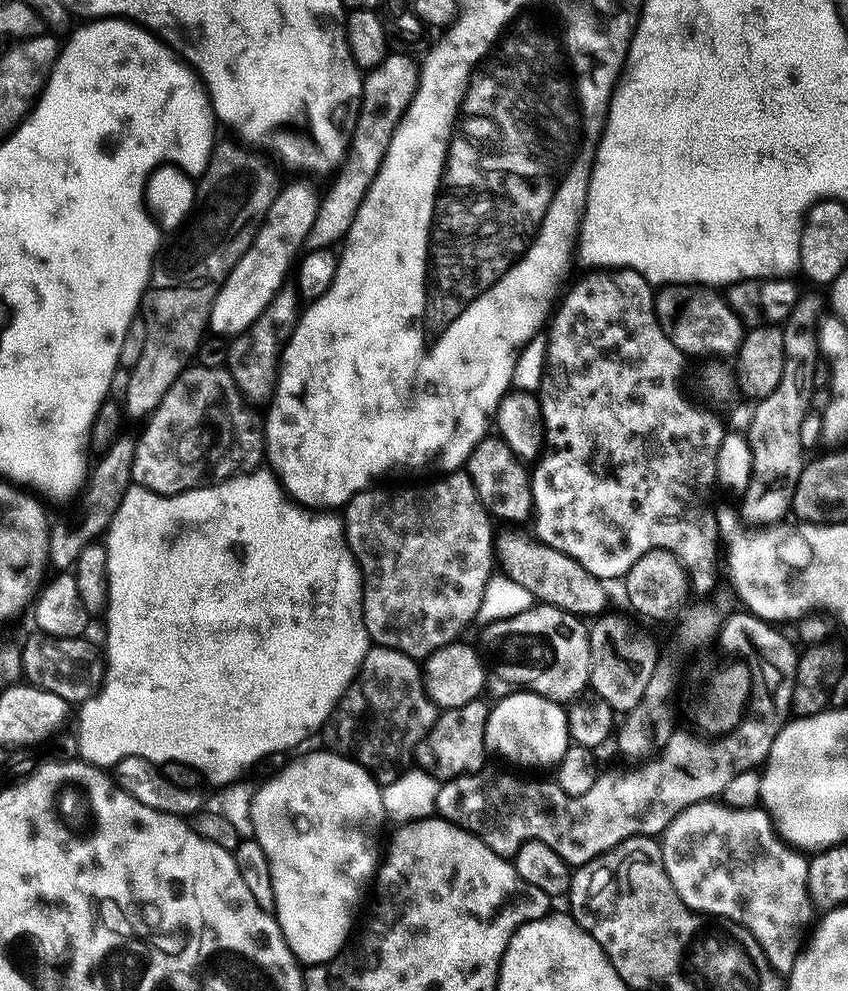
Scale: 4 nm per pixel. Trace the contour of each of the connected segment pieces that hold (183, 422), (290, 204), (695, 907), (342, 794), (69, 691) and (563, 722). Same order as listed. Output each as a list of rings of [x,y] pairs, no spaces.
[[[227,367],[185,368],[147,417],[144,433],[136,440],[133,481],[146,490],[173,496],[261,467],[266,456],[264,426],[261,417],[248,413],[247,406]]]
[[[288,184],[279,189],[266,214],[263,224],[252,239],[252,245],[238,258],[234,270],[220,285],[220,293],[214,298],[208,315],[208,327],[220,336],[231,338],[247,330],[268,308],[268,303],[285,287],[302,249],[305,247],[310,226],[318,207],[317,193],[312,193],[304,184]]]
[[[715,799],[692,804],[670,822],[662,834],[660,849],[664,855],[666,874],[689,912],[705,912],[712,916],[708,918],[723,918],[741,925],[755,938],[773,971],[777,974],[792,971],[796,957],[802,951],[804,927],[813,923],[814,905],[808,889],[809,857],[781,835],[771,815],[763,807],[733,808],[731,804]]]
[[[325,750],[325,752],[312,752],[309,756],[302,756],[298,760],[292,761],[286,768],[286,772],[276,772],[268,781],[265,782],[261,788],[257,787],[252,793],[252,812],[255,824],[254,838],[262,846],[262,850],[266,850],[266,858],[270,862],[270,872],[274,878],[274,892],[276,898],[276,911],[274,913],[276,921],[280,924],[282,934],[286,938],[286,942],[290,946],[290,950],[296,956],[296,959],[300,961],[301,965],[304,966],[315,966],[317,964],[327,964],[328,961],[333,960],[335,956],[349,943],[350,935],[348,936],[348,924],[352,924],[356,920],[356,911],[360,908],[360,903],[364,900],[364,895],[369,895],[370,885],[373,883],[374,877],[379,869],[380,862],[382,859],[382,840],[380,844],[380,827],[383,826],[384,820],[386,821],[386,809],[382,800],[382,788],[378,783],[376,785],[377,777],[373,773],[369,772],[367,768],[363,768],[361,764],[356,760],[349,760],[346,756],[341,756],[339,752],[333,752],[331,750]]]
[[[35,631],[20,646],[20,667],[23,677],[32,684],[50,690],[69,704],[81,704],[95,695],[103,680],[104,664],[87,639],[58,639]]]
[[[516,690],[507,693],[496,706],[489,709],[486,722],[485,747],[504,759],[528,768],[554,768],[570,746],[568,714],[556,700],[537,692]]]

